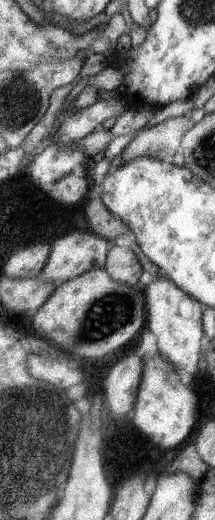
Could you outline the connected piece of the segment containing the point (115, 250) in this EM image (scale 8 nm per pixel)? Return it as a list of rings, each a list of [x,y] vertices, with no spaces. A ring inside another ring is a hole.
[[[114,246],[107,253],[104,269],[118,283],[134,287],[138,284],[138,277],[142,273],[142,268],[136,255],[132,253],[132,248]]]

